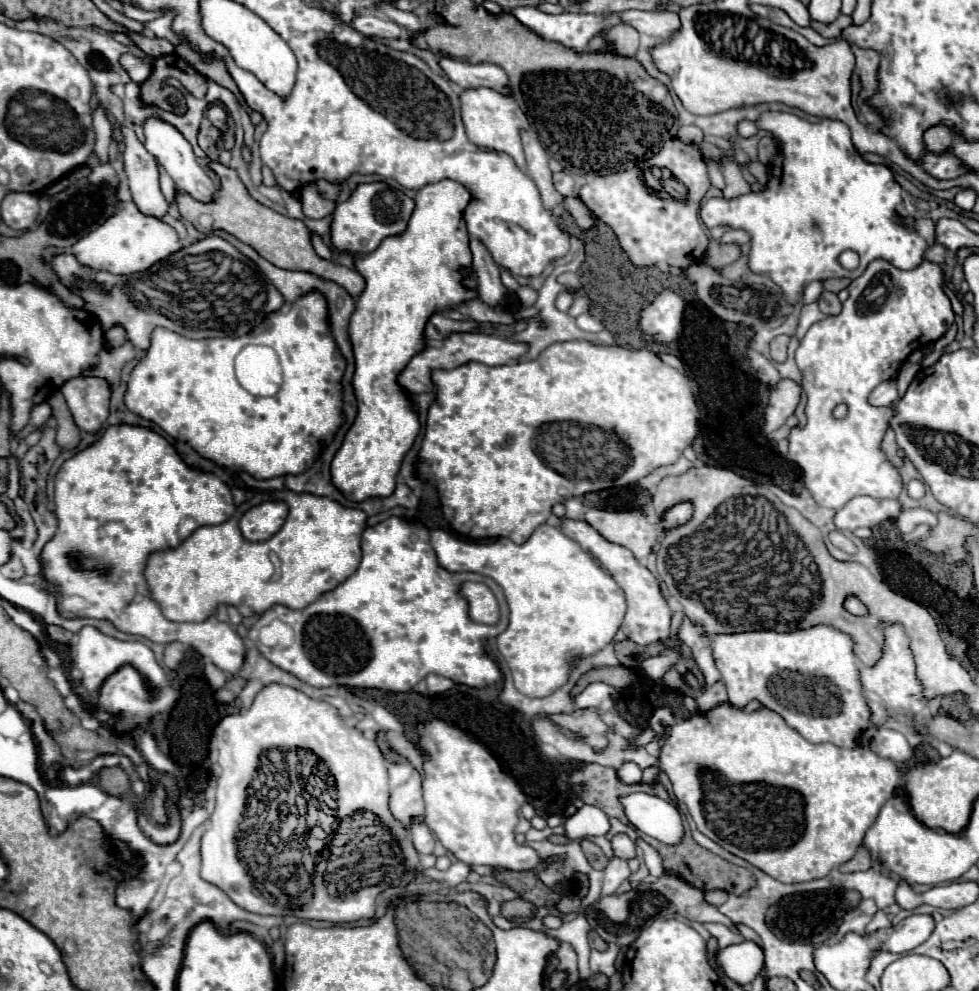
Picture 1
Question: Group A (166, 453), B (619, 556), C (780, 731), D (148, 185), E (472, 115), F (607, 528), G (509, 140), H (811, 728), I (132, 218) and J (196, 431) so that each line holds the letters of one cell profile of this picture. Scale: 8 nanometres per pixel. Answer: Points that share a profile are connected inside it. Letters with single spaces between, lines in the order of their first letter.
A
B
C
D
E G
F
H
I
J

